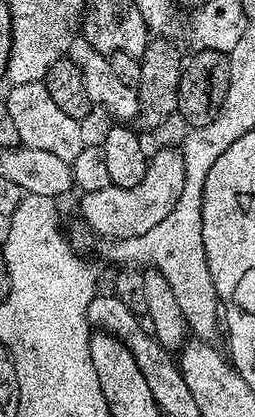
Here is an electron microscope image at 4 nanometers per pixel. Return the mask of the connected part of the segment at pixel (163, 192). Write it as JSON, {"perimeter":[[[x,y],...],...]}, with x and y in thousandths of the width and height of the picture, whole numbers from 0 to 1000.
{"perimeter":[[[624,357],[596,365],[569,410],[569,429],[537,439],[537,448],[459,448],[435,441],[396,458],[349,458],[306,477],[322,537],[376,571],[424,568],[424,580],[502,578],[537,564],[569,564],[596,544],[616,544],[678,496],[694,496],[694,477],[710,477],[710,458],[725,448],[725,391],[714,365],[686,357]]]}

